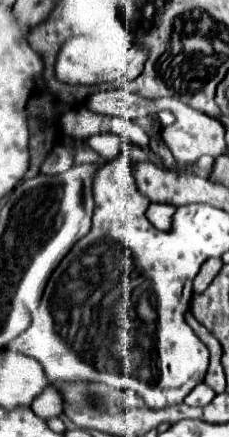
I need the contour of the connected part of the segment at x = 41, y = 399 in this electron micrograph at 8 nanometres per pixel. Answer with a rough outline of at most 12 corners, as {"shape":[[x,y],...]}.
{"shape":[[48,385],[34,401],[32,411],[58,417],[64,407],[60,391]]}

